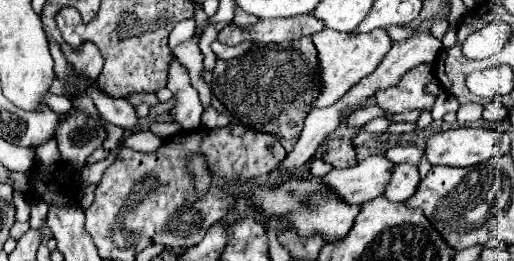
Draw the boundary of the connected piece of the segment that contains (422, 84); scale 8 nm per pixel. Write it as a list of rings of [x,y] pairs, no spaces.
[[[424,64],[408,71],[396,87],[376,93],[376,103],[386,115],[398,115],[408,109],[432,109],[436,95],[426,91],[426,85],[434,79],[430,65]]]

